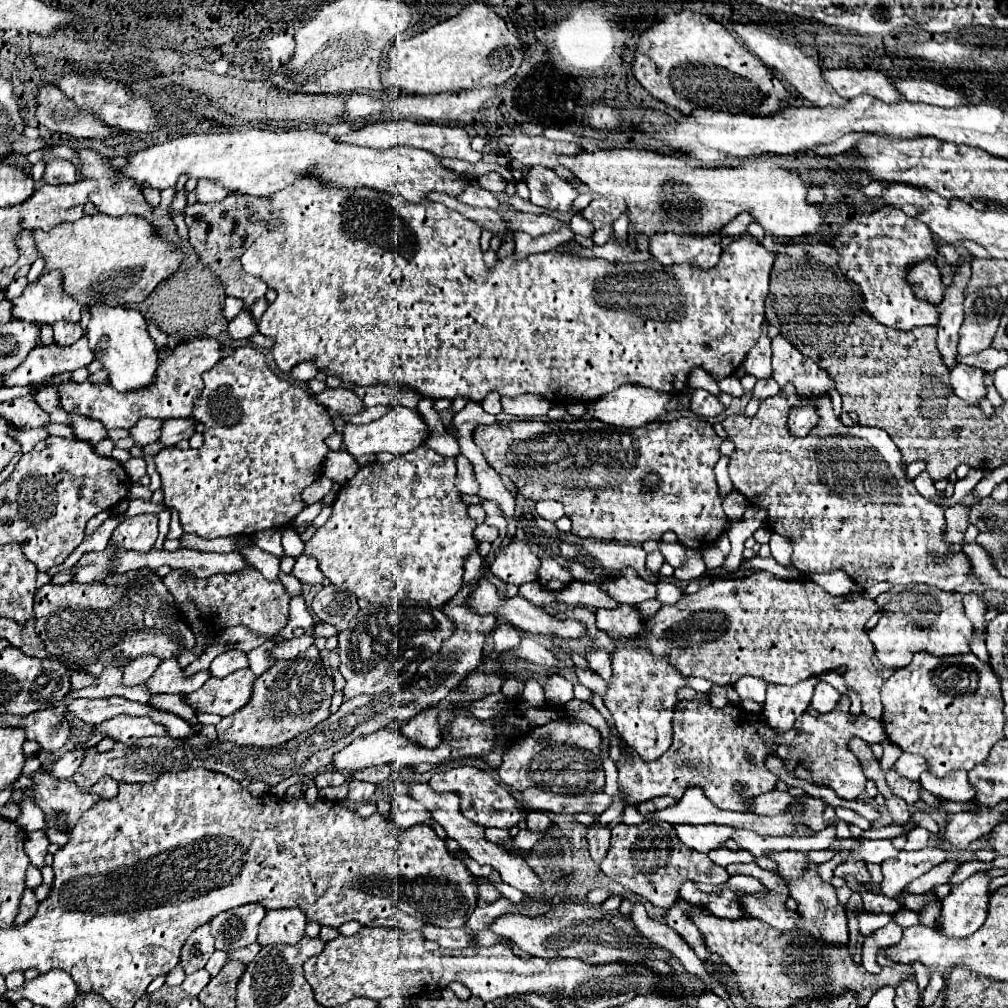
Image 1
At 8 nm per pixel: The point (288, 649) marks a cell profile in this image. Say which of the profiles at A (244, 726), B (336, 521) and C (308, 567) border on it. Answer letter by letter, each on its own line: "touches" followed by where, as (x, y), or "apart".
A: touches (294, 656)
B: apart
C: apart

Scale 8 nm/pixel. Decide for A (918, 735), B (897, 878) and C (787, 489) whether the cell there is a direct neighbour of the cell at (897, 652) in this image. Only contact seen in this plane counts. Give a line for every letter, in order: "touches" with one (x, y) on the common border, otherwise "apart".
A: touches (931, 654)
B: apart
C: touches (928, 584)

